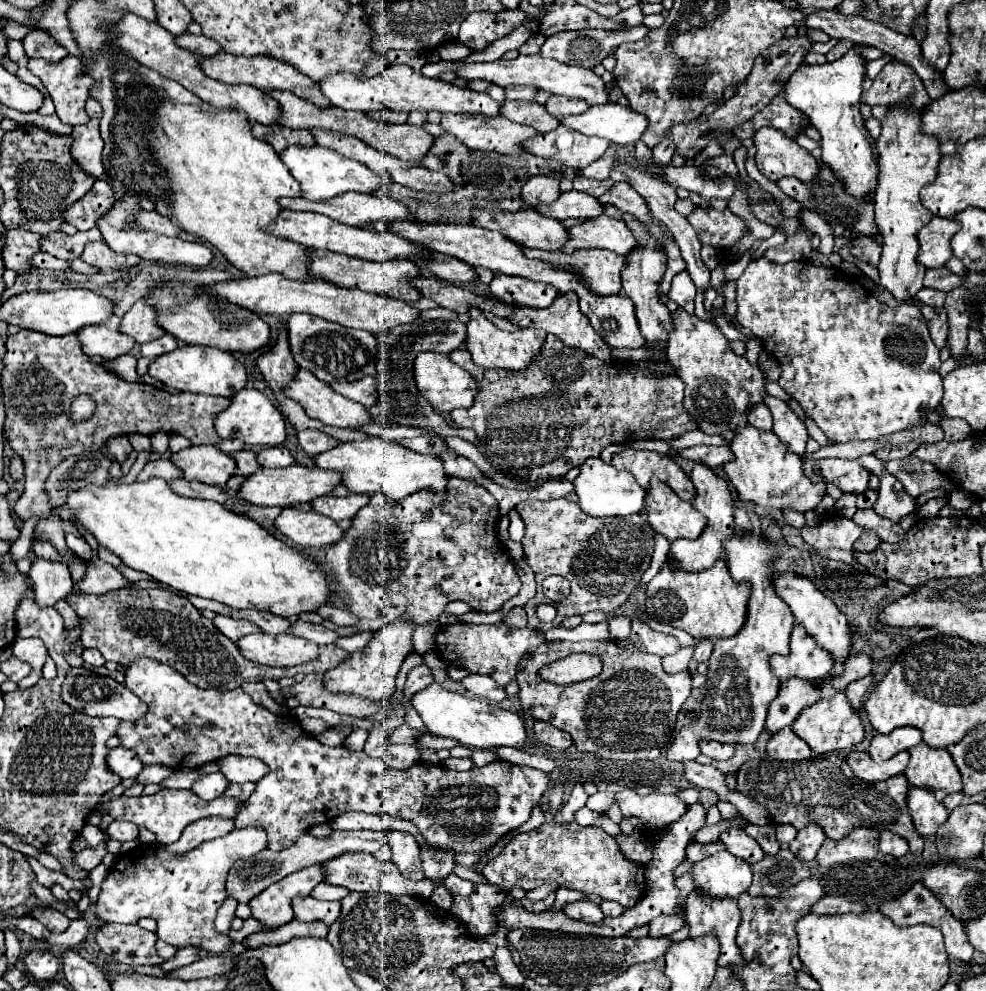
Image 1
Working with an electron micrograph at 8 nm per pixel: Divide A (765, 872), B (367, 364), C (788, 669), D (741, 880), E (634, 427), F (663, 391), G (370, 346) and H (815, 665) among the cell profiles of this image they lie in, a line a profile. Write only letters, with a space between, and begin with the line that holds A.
A
B G
C H
D
E F

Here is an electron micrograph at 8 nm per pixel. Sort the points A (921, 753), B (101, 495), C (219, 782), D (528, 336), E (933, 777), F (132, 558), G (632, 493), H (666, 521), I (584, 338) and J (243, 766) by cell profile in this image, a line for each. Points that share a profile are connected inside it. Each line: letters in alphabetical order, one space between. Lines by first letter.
A E
B F
C
D
G
H
I
J

